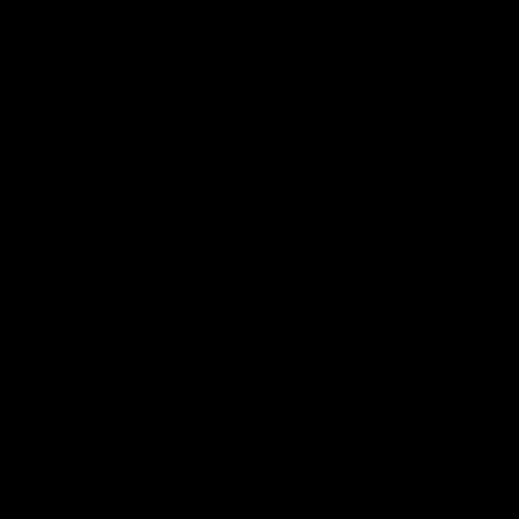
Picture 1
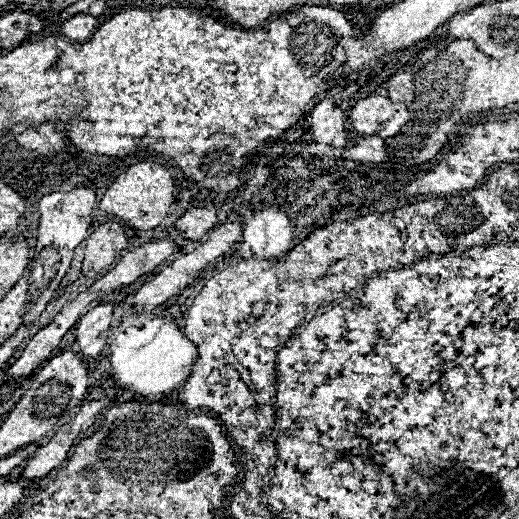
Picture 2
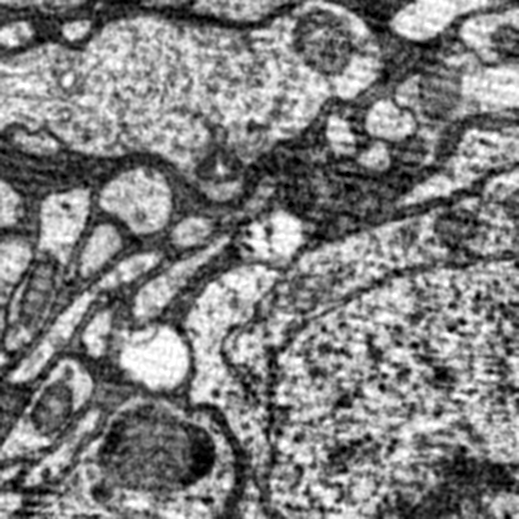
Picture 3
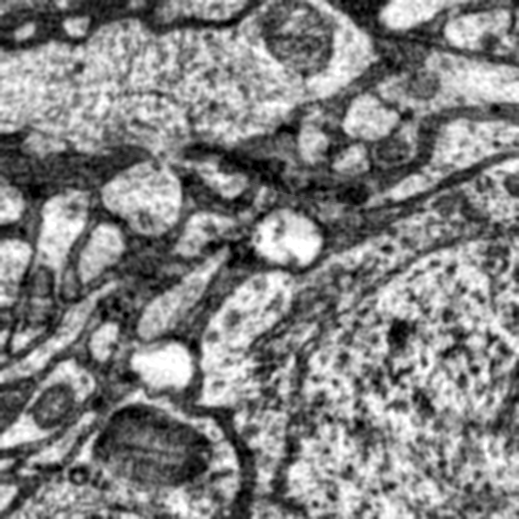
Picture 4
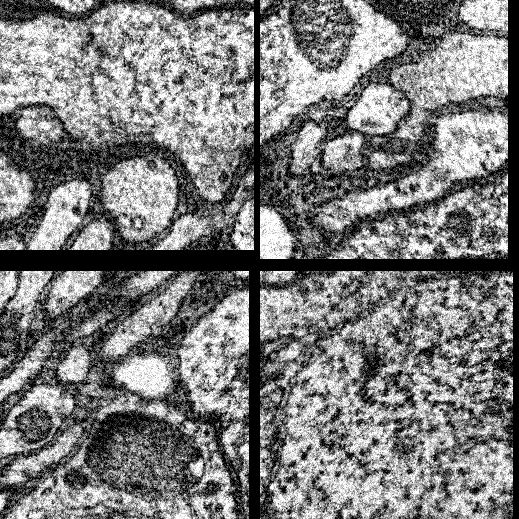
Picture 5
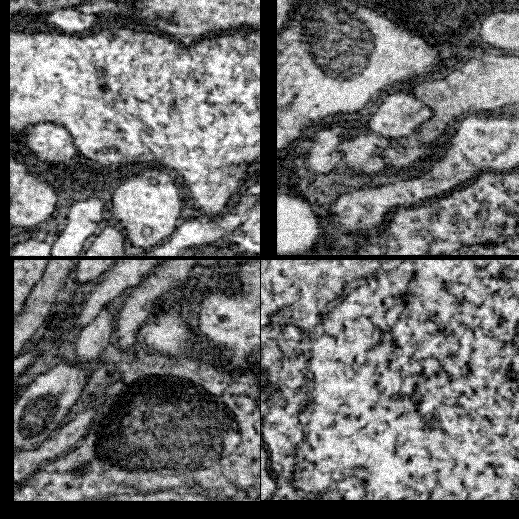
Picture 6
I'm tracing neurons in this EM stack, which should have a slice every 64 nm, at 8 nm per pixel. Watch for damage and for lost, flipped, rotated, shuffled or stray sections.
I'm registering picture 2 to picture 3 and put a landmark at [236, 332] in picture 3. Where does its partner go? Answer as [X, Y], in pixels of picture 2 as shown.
[241, 332]

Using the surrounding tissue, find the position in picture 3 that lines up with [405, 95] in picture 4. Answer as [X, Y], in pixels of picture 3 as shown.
[422, 100]

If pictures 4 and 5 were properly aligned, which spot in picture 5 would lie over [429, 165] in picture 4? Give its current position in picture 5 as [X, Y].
[438, 167]

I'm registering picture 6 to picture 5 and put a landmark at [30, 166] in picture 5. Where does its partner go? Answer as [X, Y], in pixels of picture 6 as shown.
[46, 178]

